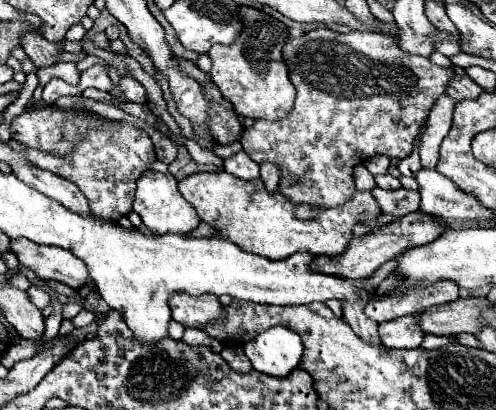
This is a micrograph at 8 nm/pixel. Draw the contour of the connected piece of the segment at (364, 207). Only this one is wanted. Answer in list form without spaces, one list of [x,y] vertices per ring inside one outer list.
[[[224,170],[222,172],[200,172],[200,174],[186,176],[184,180],[178,182],[178,188],[180,188],[180,194],[194,206],[194,210],[198,212],[202,222],[206,222],[218,230],[218,236],[232,240],[234,244],[238,244],[246,252],[252,252],[252,254],[258,254],[258,256],[264,256],[270,260],[284,260],[296,252],[310,252],[312,256],[330,256],[330,258],[344,254],[350,240],[354,238],[352,228],[356,224],[360,224],[360,218],[364,214],[366,216],[380,216],[382,214],[382,208],[378,206],[372,192],[356,190],[354,196],[350,200],[346,200],[344,204],[334,206],[334,208],[316,206],[316,216],[312,220],[300,220],[294,214],[296,204],[292,204],[292,200],[288,200],[282,192],[278,192],[278,188],[274,192],[268,192],[262,178],[240,180]]]

